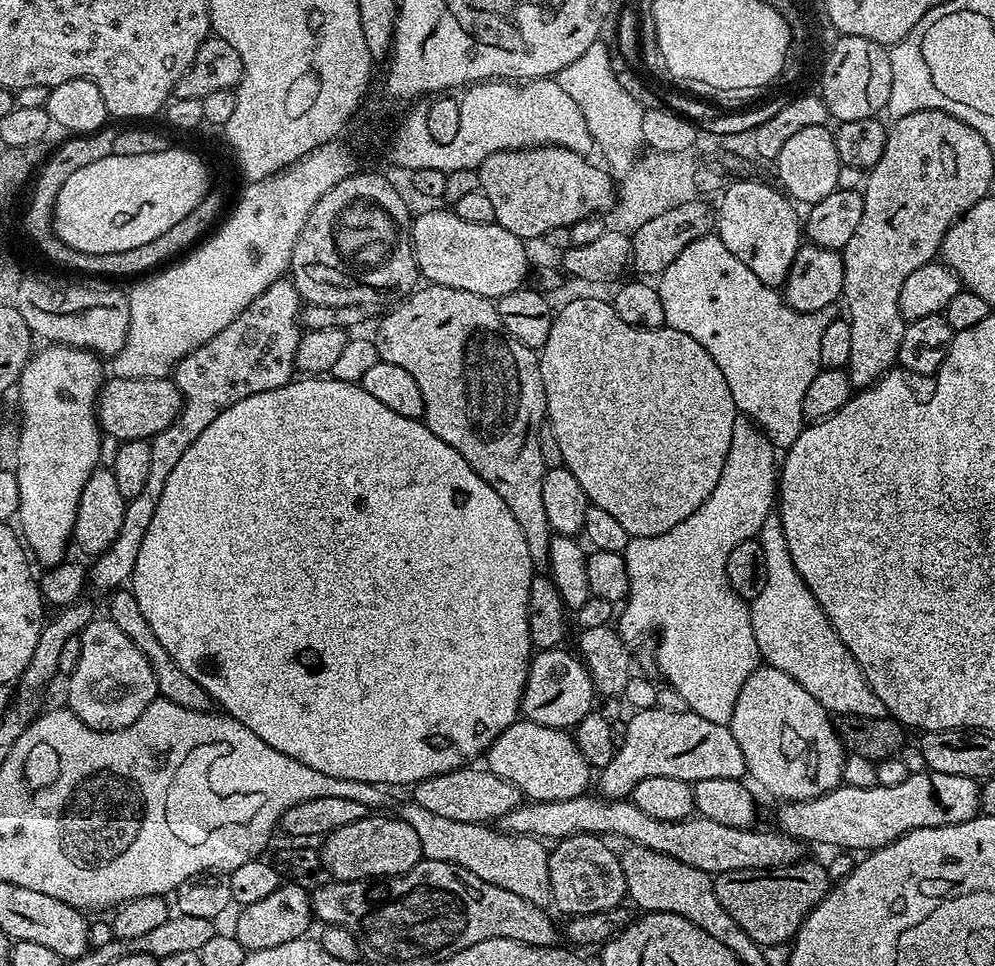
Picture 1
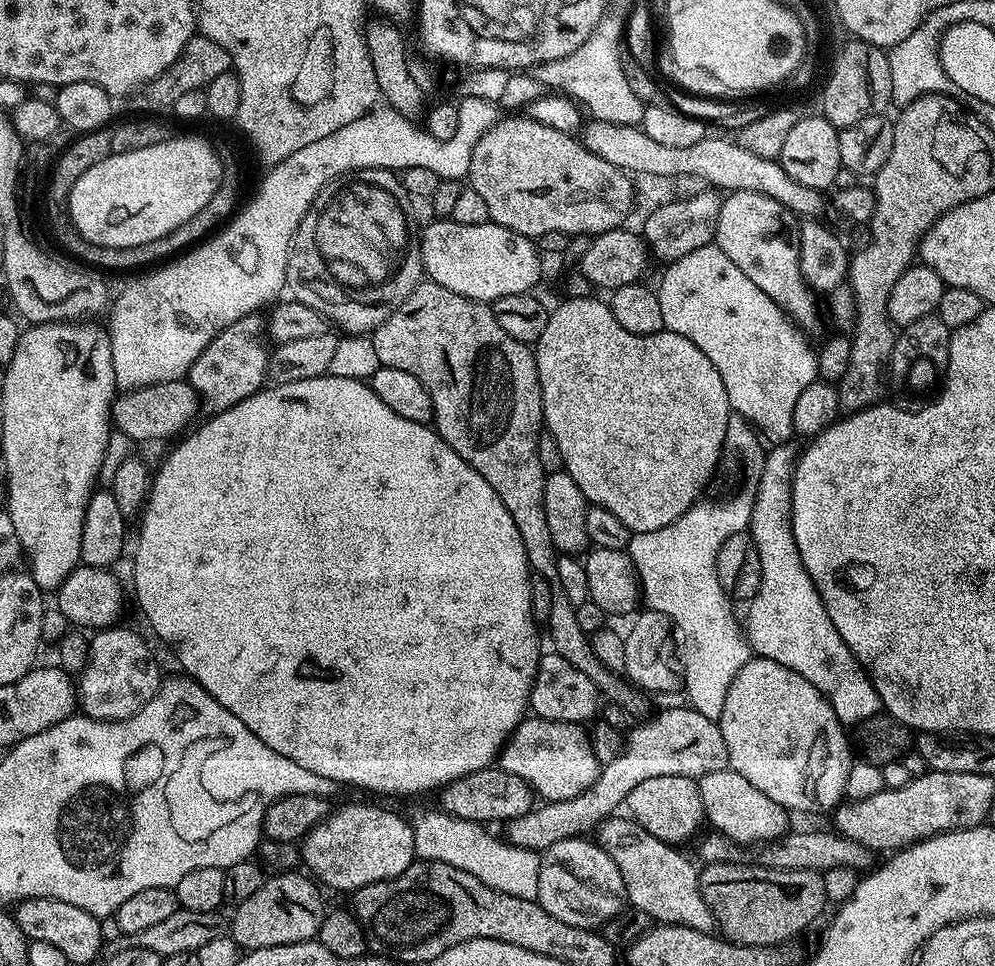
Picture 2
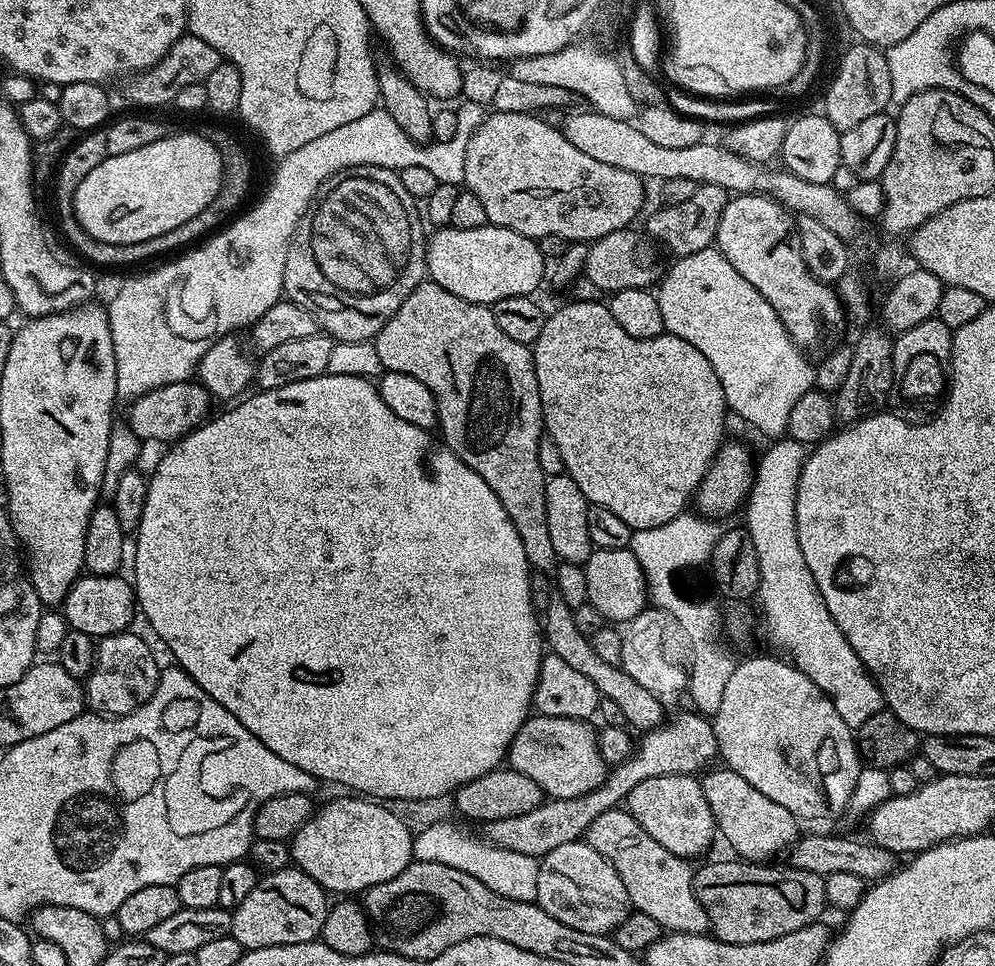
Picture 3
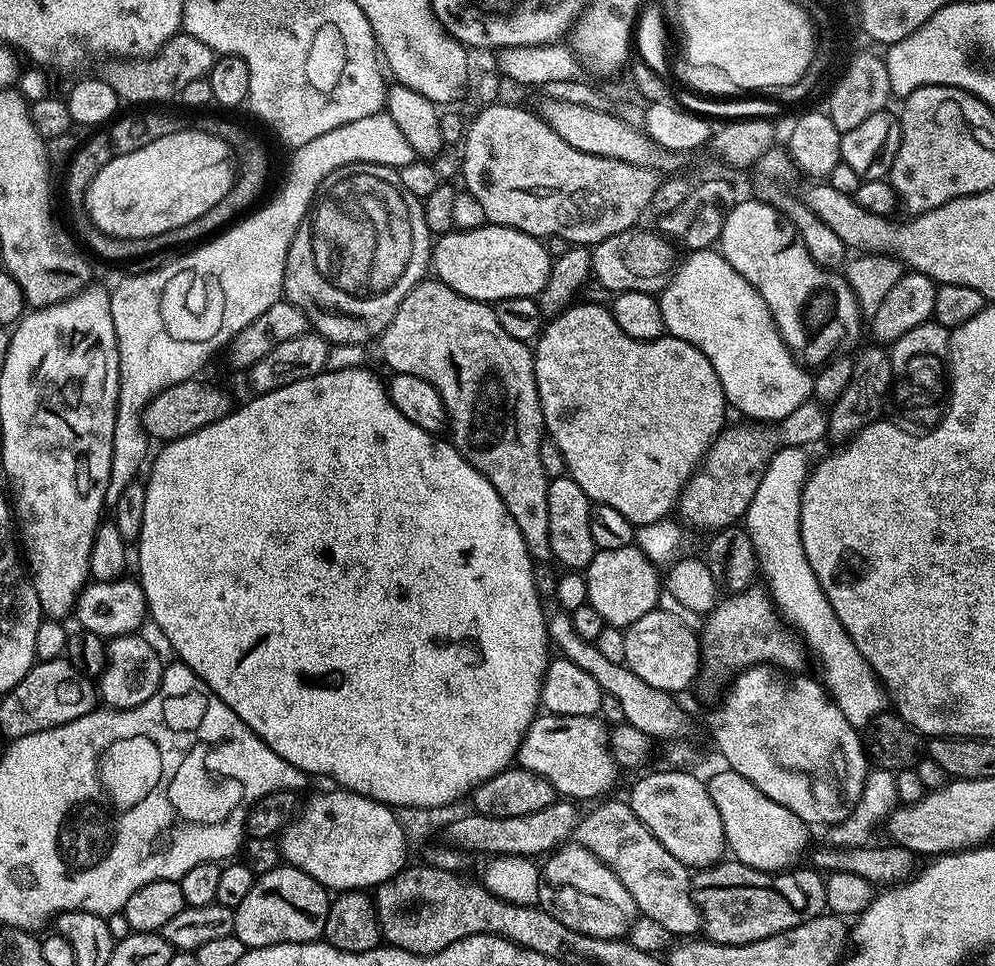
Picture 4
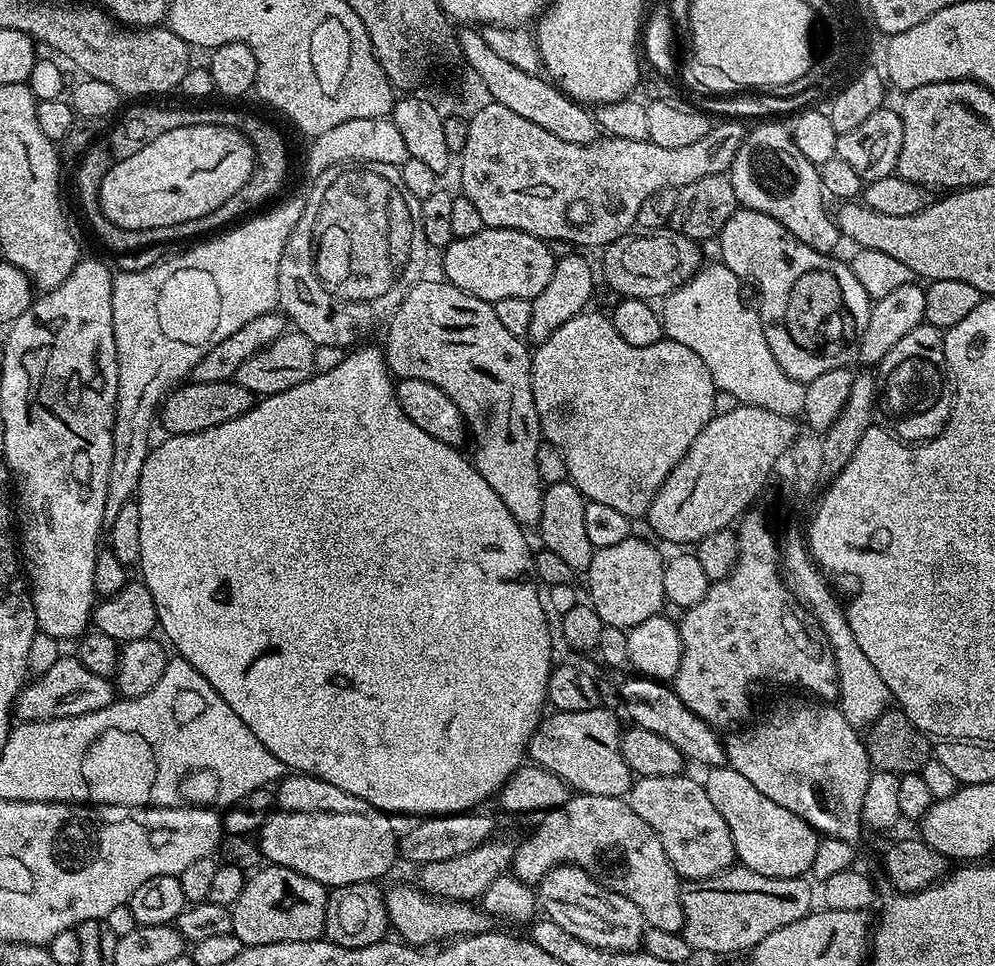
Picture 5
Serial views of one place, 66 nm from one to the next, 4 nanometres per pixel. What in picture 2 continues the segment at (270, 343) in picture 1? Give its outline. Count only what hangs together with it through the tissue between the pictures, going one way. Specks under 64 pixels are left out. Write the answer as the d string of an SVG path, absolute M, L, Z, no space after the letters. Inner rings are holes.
M260 314L243 316L238 322L226 326L226 330L219 332L190 366L186 379L196 391L196 399L205 417L222 414L222 410L238 406L238 402L265 387L270 376L270 348L268 350L266 320L262 317Z

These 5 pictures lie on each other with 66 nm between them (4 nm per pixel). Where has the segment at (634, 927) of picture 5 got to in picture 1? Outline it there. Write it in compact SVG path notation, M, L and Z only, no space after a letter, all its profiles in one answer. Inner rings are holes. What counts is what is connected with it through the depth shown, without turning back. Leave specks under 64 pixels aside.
M595 833L572 835L557 841L549 851L551 903L566 916L601 913L619 907L627 897L625 872L619 855Z

